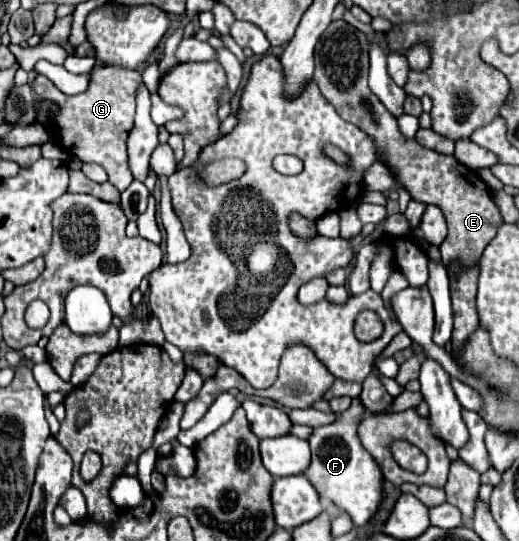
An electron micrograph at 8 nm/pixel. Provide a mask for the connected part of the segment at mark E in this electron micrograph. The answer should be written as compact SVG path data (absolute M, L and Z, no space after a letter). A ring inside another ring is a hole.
M333 20L329 28L321 34L315 46L315 82L321 94L335 106L337 114L359 126L365 134L373 136L377 148L381 150L381 162L393 168L397 174L397 184L405 186L413 200L423 204L435 204L443 210L449 226L449 234L439 246L442 263L463 262L473 266L481 256L485 246L493 240L499 226L503 224L501 212L493 200L489 186L479 178L479 174L463 166L455 156L445 156L427 148L421 148L415 140L407 140L399 128L397 118L381 104L381 100L369 90L369 42L363 32L347 24L345 20Z

